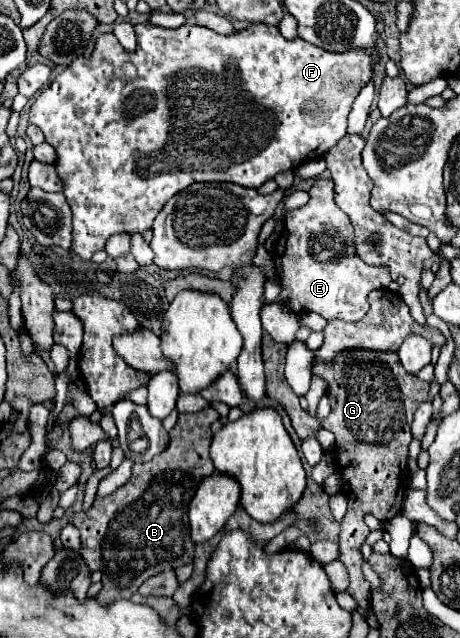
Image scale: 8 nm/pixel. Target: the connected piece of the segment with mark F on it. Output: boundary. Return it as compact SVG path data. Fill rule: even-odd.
M151 23L135 25L137 33L137 49L133 53L127 53L113 33L99 35L95 41L95 49L89 57L77 57L69 67L65 67L51 83L49 87L35 99L29 111L29 123L37 125L45 141L55 147L57 161L55 169L63 183L63 195L67 197L71 211L73 211L73 245L71 251L79 255L83 261L91 261L91 257L105 249L105 243L115 233L145 233L153 227L153 221L157 213L163 209L163 205L183 191L185 187L197 183L197 181L231 181L243 187L259 187L265 181L273 179L277 173L297 169L299 165L323 157L337 141L347 133L347 117L351 113L353 101L359 95L359 91L371 81L375 73L375 65L379 63L377 49L355 49L345 53L331 53L325 49L319 49L315 45L309 45L303 39L287 41L277 27L273 25L249 25L249 29L243 29L233 35L219 35L215 31L209 31L207 27L199 27L193 23L185 23L177 29L163 29L155 27Z

